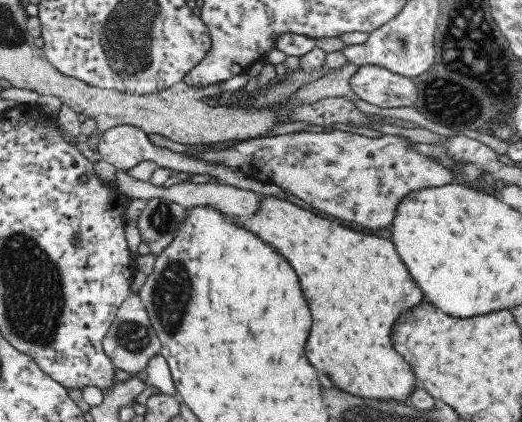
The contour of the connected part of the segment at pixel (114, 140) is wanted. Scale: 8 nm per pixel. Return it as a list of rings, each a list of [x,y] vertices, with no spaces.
[[[116,126],[105,131],[102,134],[100,142],[98,142],[98,153],[106,163],[114,166],[118,170],[127,171],[132,167],[138,166],[142,161],[154,161],[160,168],[168,168],[173,173],[187,172],[193,175],[205,174],[214,176],[214,178],[219,178],[223,184],[229,184],[239,187],[240,189],[256,192],[264,200],[282,199],[283,201],[288,201],[286,191],[281,187],[245,177],[242,173],[234,173],[232,169],[223,167],[222,165],[219,167],[219,165],[211,165],[204,161],[193,161],[193,159],[187,159],[183,157],[183,155],[179,155],[168,148],[156,146],[156,144],[150,140],[150,135],[136,126]]]

